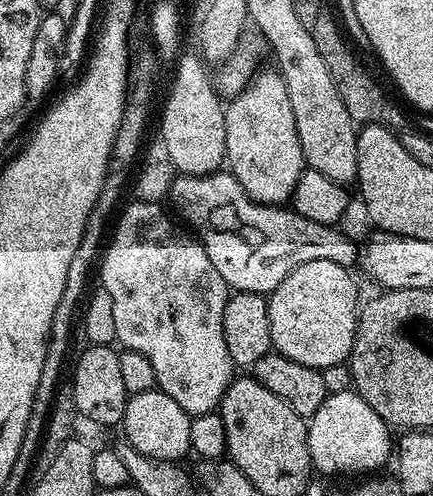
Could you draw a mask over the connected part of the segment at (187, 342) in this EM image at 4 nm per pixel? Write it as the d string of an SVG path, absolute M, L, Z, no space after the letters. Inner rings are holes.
M137 199L132 203L125 207L116 230L111 230L112 246L103 250L98 265L99 284L114 303L116 341L122 343L124 349L138 351L138 355L146 355L146 359L150 359L158 388L170 395L182 411L195 418L219 410L220 400L234 380L234 366L222 331L224 308L230 296L228 284L222 275L218 275L214 263L210 263L210 255L206 255L199 240L191 232L183 228L180 230L160 210L159 204Z

